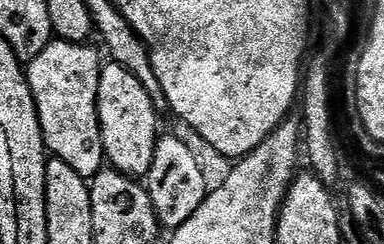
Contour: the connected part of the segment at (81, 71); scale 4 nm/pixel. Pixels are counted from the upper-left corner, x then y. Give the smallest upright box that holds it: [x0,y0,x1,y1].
[25,38,104,181]

